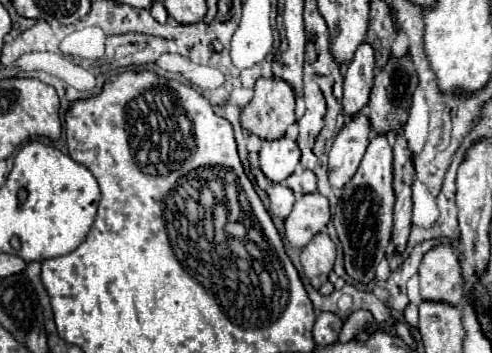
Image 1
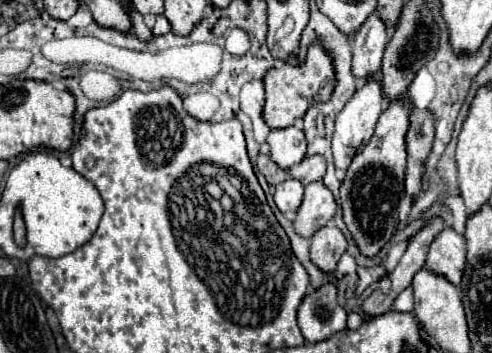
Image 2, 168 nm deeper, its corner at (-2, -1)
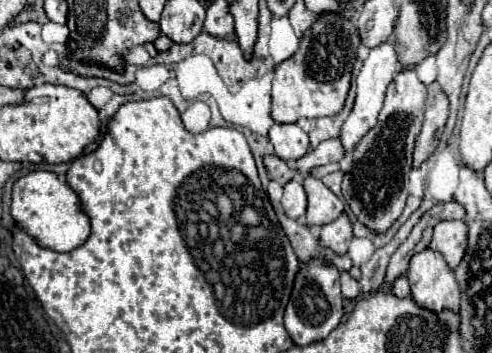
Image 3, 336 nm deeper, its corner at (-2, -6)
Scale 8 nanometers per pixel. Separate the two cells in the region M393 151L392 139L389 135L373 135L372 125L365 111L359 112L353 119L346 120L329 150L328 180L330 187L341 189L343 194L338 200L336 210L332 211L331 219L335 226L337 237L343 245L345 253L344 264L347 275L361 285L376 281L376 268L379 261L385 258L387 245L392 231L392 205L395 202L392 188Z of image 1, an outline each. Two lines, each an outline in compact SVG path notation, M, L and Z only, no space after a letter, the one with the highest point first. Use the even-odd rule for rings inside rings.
M365 111L346 120L328 154L328 180L331 188L343 190L344 185L355 176L372 136L372 125Z
M373 135L355 176L343 187L331 219L337 237L343 245L347 275L361 285L376 281L376 268L385 258L392 231L392 205L395 202L392 188L393 151L389 135Z

